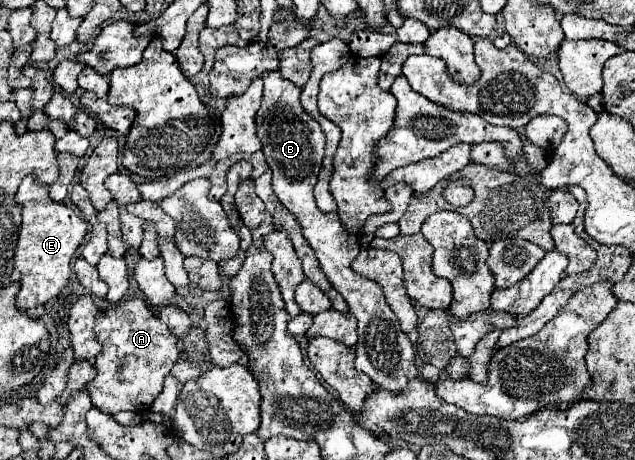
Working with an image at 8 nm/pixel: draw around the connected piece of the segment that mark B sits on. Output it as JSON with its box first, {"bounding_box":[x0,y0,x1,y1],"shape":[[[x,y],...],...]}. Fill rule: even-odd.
{"bounding_box":[255,72,417,392],"shape":[[[265,72],[261,78],[263,78],[263,102],[255,122],[257,122],[257,134],[263,144],[267,164],[273,172],[273,182],[271,182],[273,192],[279,198],[279,202],[289,212],[295,214],[297,222],[301,224],[303,238],[313,248],[321,264],[321,270],[325,272],[333,288],[345,298],[349,312],[359,320],[355,368],[365,372],[373,380],[373,384],[383,386],[391,392],[401,392],[405,384],[417,376],[417,368],[413,364],[413,346],[407,334],[401,332],[399,320],[389,308],[389,304],[385,302],[381,286],[351,270],[351,262],[357,258],[361,250],[357,236],[345,232],[337,214],[321,212],[313,200],[313,186],[317,182],[317,174],[321,170],[321,160],[323,160],[325,134],[321,126],[309,114],[305,114],[299,102],[301,88],[293,86],[279,72]]]}

